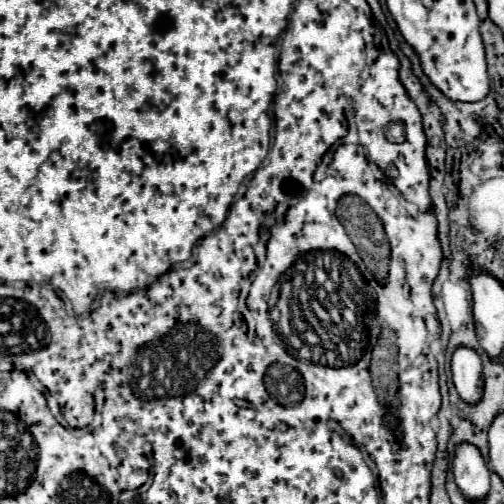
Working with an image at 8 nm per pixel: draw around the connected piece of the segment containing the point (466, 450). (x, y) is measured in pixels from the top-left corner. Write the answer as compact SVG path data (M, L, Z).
M459 443L453 457L453 475L461 493L469 499L483 499L489 491L489 467L473 443Z

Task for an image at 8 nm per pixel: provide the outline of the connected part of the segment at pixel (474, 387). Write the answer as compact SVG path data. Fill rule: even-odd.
M457 347L451 357L451 373L453 383L459 397L467 403L475 403L481 397L481 357L471 347Z

